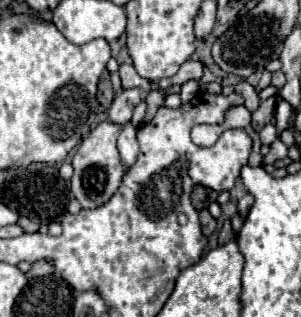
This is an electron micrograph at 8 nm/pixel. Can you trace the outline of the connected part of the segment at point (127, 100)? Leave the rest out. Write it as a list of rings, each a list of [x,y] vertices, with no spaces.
[[[126,89],[126,91],[120,91],[116,97],[114,97],[114,101],[112,101],[112,105],[110,105],[110,109],[108,109],[108,119],[112,121],[112,123],[118,123],[118,125],[124,125],[124,123],[128,123],[130,119],[132,119],[132,111],[134,111],[134,107],[140,103],[140,89]]]

